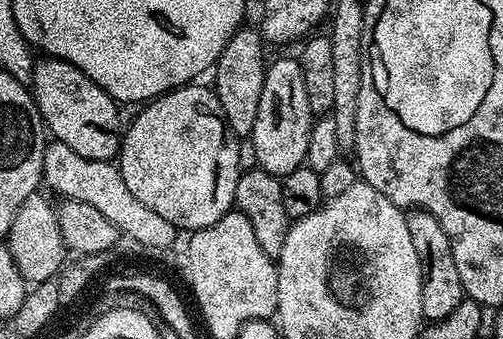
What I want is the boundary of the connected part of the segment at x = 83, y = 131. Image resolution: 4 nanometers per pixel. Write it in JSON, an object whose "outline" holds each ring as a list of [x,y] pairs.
{"outline":[[[44,57],[33,66],[30,90],[36,98],[36,104],[40,110],[40,116],[44,118],[47,134],[55,142],[62,145],[70,145],[78,157],[90,157],[94,161],[112,161],[119,156],[120,140],[122,138],[122,123],[120,127],[120,111],[115,99],[112,99],[82,69],[70,65],[65,59],[55,57]]]}

